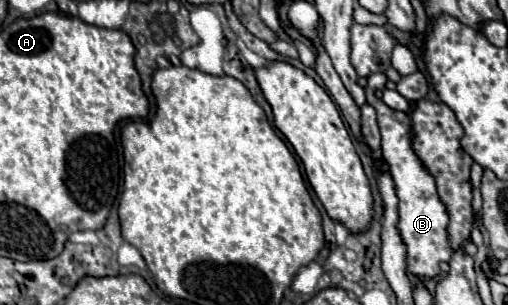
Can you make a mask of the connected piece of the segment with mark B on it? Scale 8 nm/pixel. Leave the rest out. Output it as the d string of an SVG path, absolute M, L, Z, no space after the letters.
M375 73L367 77L365 87L366 100L377 111L377 123L381 129L381 147L383 147L383 159L389 165L389 173L395 183L395 191L399 197L399 235L407 247L407 271L415 275L417 279L433 279L439 275L439 263L449 261L453 251L447 241L447 223L449 215L445 205L441 203L435 179L423 169L423 163L417 159L417 155L411 149L409 139L409 115L401 111L389 109L381 99L375 97L376 84L383 84L379 89L385 89L388 78L384 73Z

